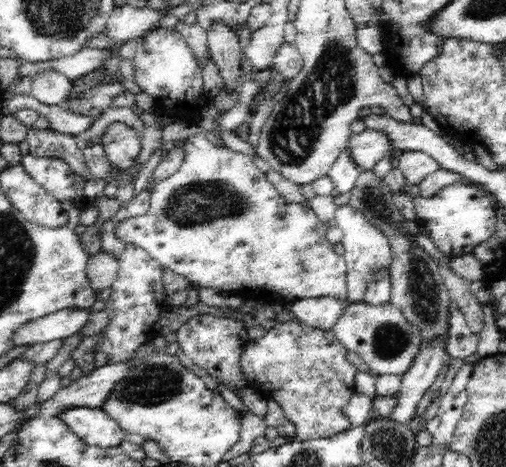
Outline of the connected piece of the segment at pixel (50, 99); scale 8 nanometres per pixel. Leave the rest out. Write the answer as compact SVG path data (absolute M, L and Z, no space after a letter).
M42 71L33 76L31 94L46 105L59 105L71 94L73 80L59 71Z

